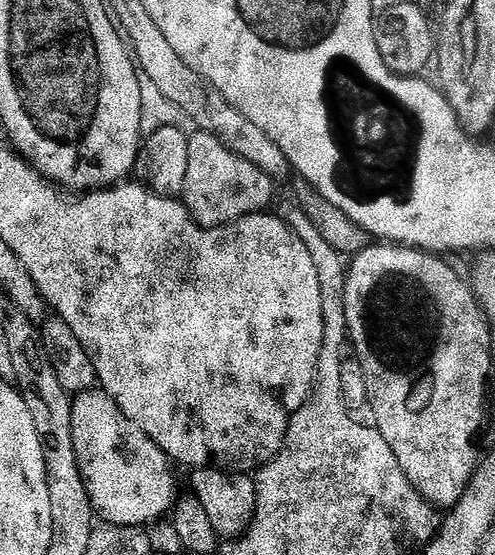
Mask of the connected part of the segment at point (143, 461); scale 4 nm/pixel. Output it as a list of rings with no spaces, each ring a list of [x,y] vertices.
[[[101,390],[79,392],[71,406],[72,442],[90,495],[90,507],[106,524],[137,528],[158,522],[176,499],[171,461],[133,424],[116,402]]]

